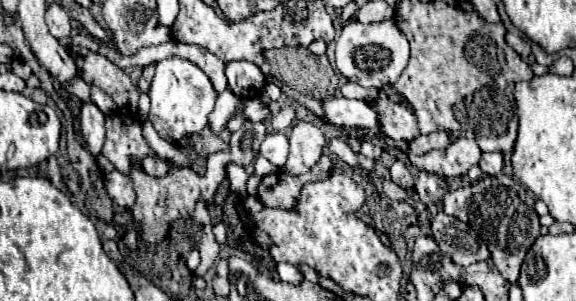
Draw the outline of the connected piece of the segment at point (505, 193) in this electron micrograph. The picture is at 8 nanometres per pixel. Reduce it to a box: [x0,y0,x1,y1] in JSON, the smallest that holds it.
[443,173,539,283]

